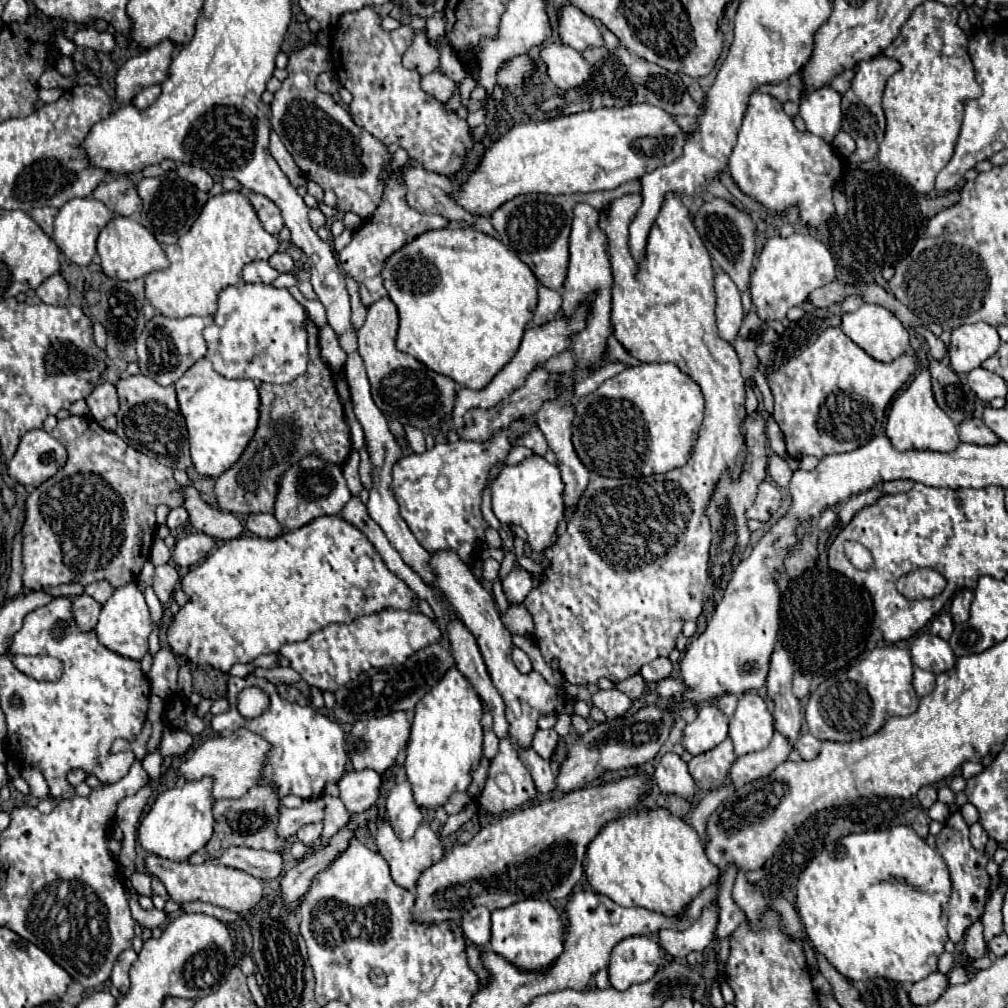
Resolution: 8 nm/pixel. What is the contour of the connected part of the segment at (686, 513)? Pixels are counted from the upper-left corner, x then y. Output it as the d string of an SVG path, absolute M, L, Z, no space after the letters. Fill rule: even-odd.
M638 193L626 195L612 201L600 215L600 227L608 235L608 255L614 273L612 333L622 347L642 363L676 363L680 371L700 385L706 411L692 457L684 467L630 481L592 475L576 511L568 519L564 535L544 551L548 567L540 575L536 589L524 599L524 607L536 623L536 645L540 643L544 661L558 657L560 673L570 685L598 683L602 677L620 683L640 673L642 665L658 657L668 657L676 647L676 639L682 635L682 625L700 617L712 539L706 503L710 503L718 479L722 479L724 473L734 475L734 471L742 467L742 451L746 451L746 379L740 375L740 361L732 343L724 341L716 329L712 259L688 217L688 209L674 193L668 193L650 229L646 259L636 265L628 253L628 225L640 203L642 197Z

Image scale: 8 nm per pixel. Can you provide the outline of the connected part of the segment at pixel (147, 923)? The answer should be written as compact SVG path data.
M128 883L128 901L130 901L130 909L132 909L132 917L138 925L142 927L148 927L148 929L156 929L156 927L162 927L164 921L166 921L166 913L164 911L158 911L158 909L142 909L136 901L136 891L130 887Z

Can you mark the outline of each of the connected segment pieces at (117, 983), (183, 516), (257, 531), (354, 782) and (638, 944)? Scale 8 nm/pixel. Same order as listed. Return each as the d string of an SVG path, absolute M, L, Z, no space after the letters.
M128 949L128 951L122 951L114 963L114 971L112 971L110 981L120 995L126 995L126 991L130 989L130 967L132 967L134 959L138 959L138 955L132 949Z
M176 507L176 509L172 509L170 515L168 515L168 521L166 521L166 525L168 525L172 531L180 529L180 527L186 525L186 523L188 523L188 511L186 511L184 507Z
M270 513L250 515L246 527L248 527L254 535L264 537L264 539L276 539L276 537L284 535L284 527L282 527L282 525L274 519L274 515L270 515Z
M374 769L350 771L338 781L338 787L340 787L340 799L344 801L346 809L350 813L362 813L378 801L382 775L376 773Z
M632 935L622 939L614 949L608 965L610 983L618 991L632 985L646 983L662 965L662 949L646 935Z

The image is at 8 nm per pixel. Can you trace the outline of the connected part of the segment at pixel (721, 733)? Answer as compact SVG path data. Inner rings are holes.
M704 705L698 711L696 721L688 723L684 729L682 745L690 755L700 755L704 751L720 745L728 735L728 719L714 705Z

